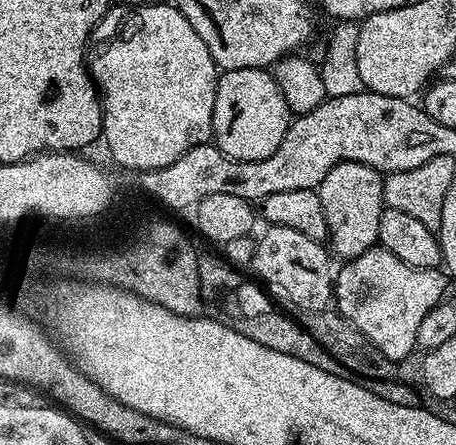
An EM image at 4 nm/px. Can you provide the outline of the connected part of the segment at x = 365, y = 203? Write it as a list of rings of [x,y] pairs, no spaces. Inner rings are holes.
[[[341,162],[332,167],[318,186],[320,208],[324,208],[324,216],[328,220],[328,246],[342,260],[360,256],[365,250],[371,250],[378,245],[380,216],[387,209],[383,181],[382,171],[368,164]]]

